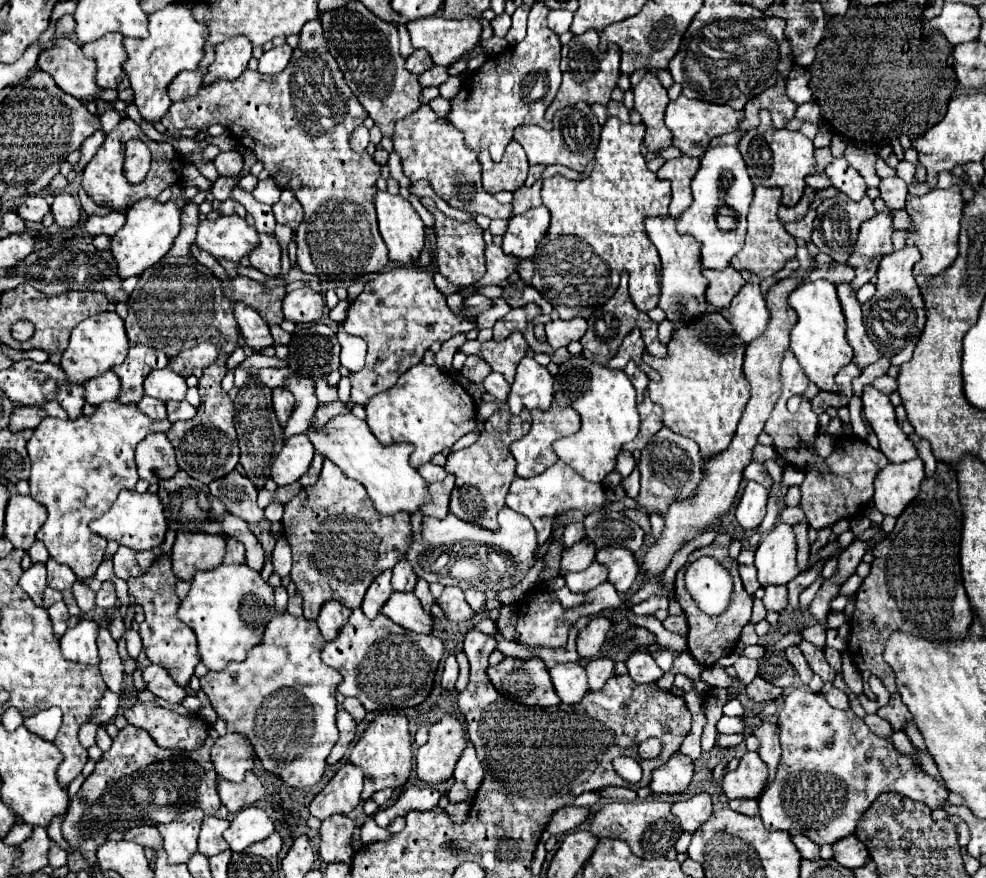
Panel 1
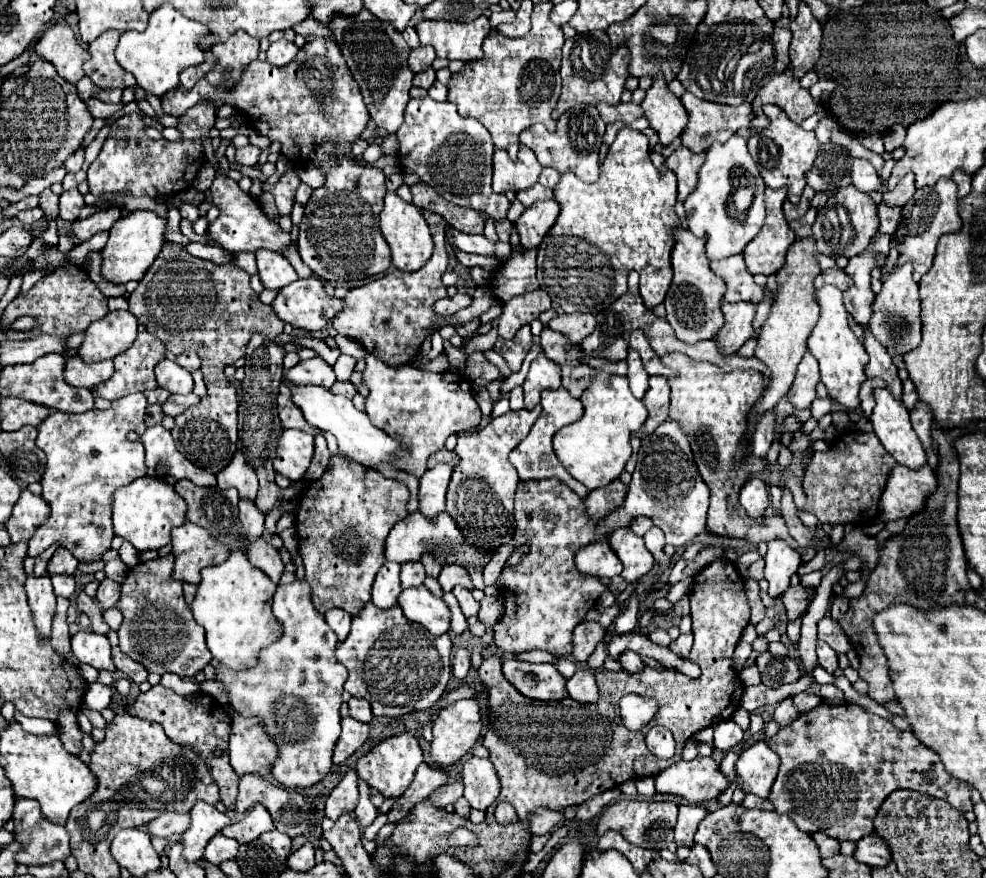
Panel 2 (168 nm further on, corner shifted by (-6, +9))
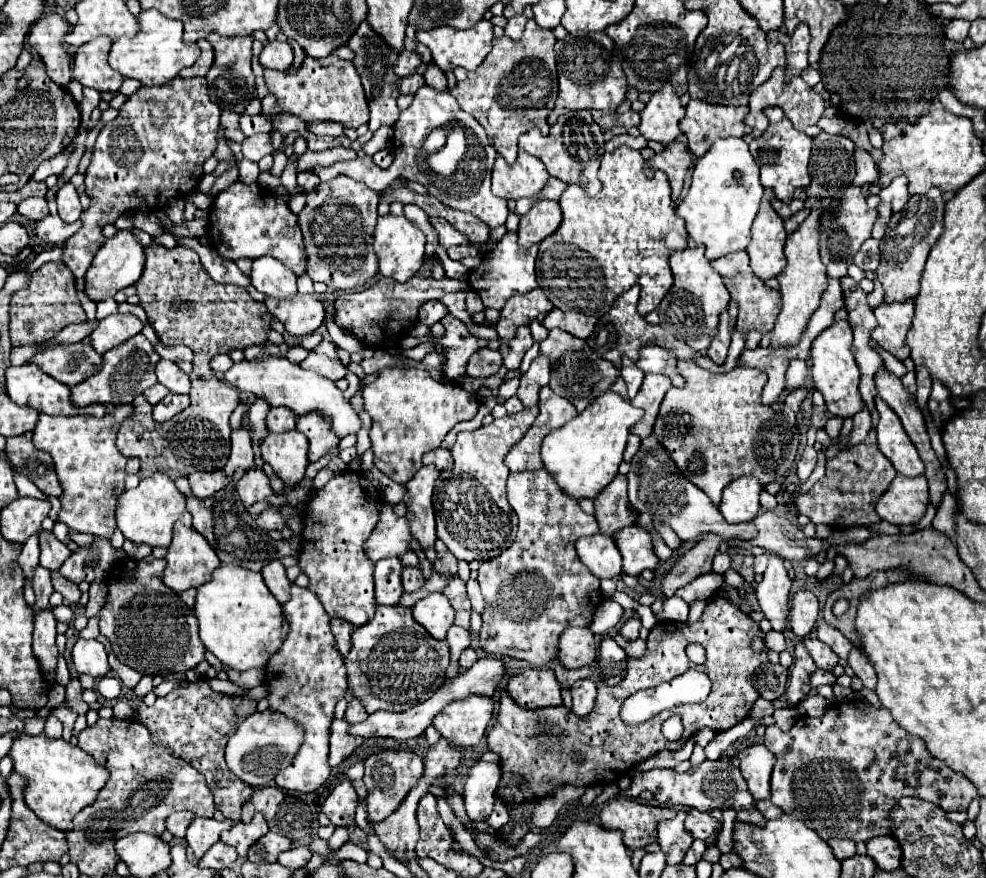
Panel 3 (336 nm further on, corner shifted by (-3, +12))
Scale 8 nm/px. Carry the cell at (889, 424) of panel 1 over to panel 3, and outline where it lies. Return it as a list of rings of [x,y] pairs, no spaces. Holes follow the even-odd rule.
[[[877,396],[875,406],[879,412],[879,424],[877,424],[877,440],[879,450],[891,460],[897,472],[905,476],[919,476],[925,472],[925,464],[921,462],[917,448],[911,444],[907,432],[903,432],[903,424],[899,416]]]

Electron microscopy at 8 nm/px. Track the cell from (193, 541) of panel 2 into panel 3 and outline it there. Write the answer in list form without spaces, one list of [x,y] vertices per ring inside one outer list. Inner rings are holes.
[[[177,522],[175,528],[173,528],[173,542],[169,546],[165,560],[167,560],[167,566],[165,566],[165,572],[163,572],[163,582],[165,582],[165,586],[175,590],[177,594],[185,592],[189,588],[199,588],[205,582],[209,582],[211,572],[215,568],[219,568],[219,564],[221,564],[215,550],[207,544],[207,540],[197,530],[187,528],[181,522]]]

